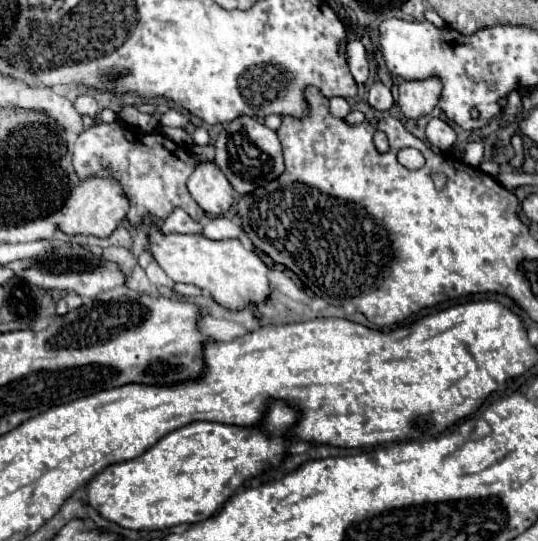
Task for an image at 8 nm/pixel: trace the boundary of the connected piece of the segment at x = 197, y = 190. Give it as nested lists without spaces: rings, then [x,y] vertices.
[[[198,163],[194,173],[188,179],[188,191],[194,197],[194,201],[212,217],[224,215],[232,199],[232,185],[228,183],[226,175],[216,167],[216,163]]]

